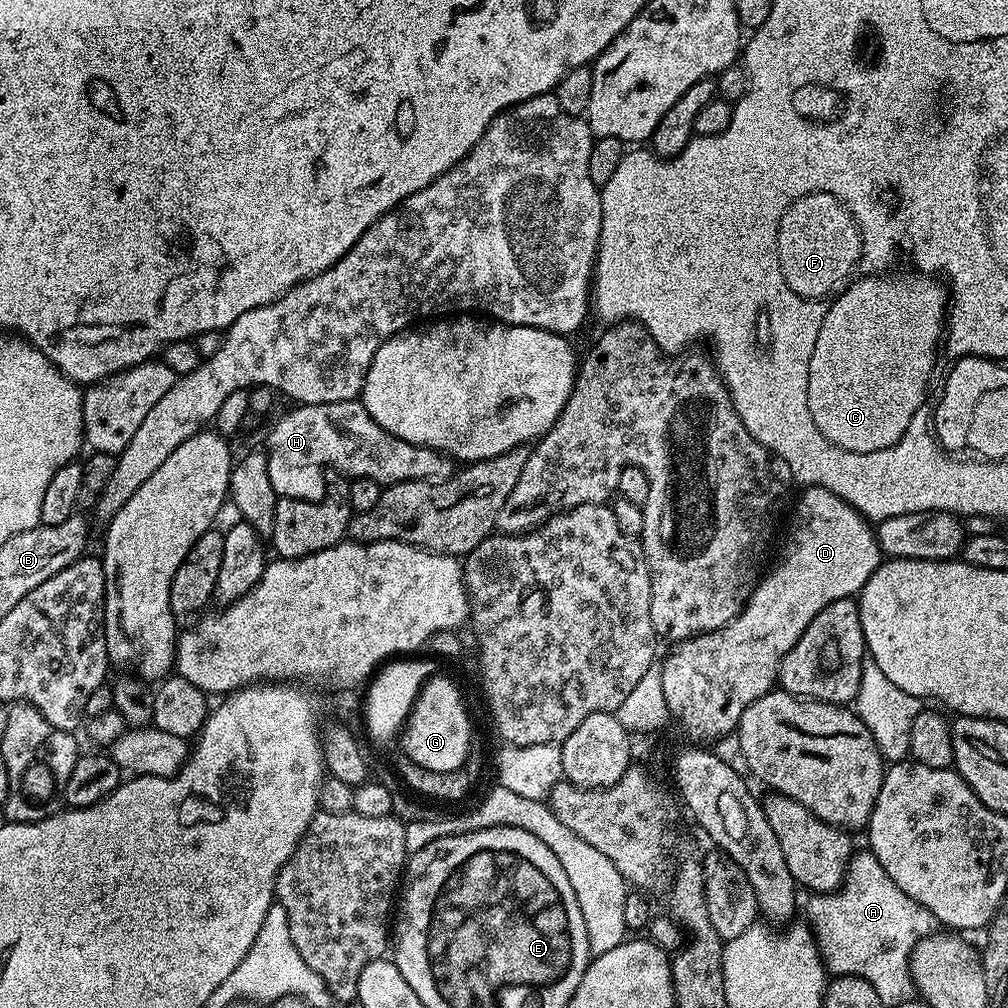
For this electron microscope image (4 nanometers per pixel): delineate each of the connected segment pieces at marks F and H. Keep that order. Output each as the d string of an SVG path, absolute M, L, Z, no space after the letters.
M815 192L796 199L784 211L782 220L781 267L792 284L790 290L804 299L825 299L832 290L841 289L855 275L859 265L856 257L858 238L832 193Z
M359 399L292 408L273 426L266 447L271 485L281 499L319 501L326 494L324 470L339 472L345 478L370 478L381 486L407 480L439 482L453 474L449 457L390 434L370 418Z

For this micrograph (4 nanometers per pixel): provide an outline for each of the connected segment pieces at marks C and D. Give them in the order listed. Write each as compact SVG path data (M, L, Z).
M928 274L892 275L853 279L836 297L841 296L828 304L822 330L818 330L818 342L814 342L808 371L810 414L816 430L842 450L873 452L894 446L906 434L910 418L926 404L924 391L946 326L946 288Z
M805 487L804 492L796 500L796 509L792 512L792 521L788 524L788 537L784 540L784 549L780 552L780 561L772 568L772 573L765 575L763 579L756 585L756 589L752 591L752 597L748 599L744 609L737 614L734 619L726 626L722 626L713 632L704 632L701 636L692 636L689 640L681 640L675 645L676 648L668 657L663 657L662 667L660 669L660 677L662 678L662 694L666 694L666 706L668 707L669 717L689 736L692 742L715 742L722 736L735 733L740 727L740 719L746 710L746 706L750 706L750 702L754 702L758 698L762 698L767 692L773 691L774 685L778 680L780 671L780 663L782 658L786 658L786 654L794 646L794 642L798 642L798 638L802 638L802 634L806 630L806 626L810 626L810 622L814 622L814 618L822 610L826 610L826 606L830 606L830 602L835 600L847 600L855 597L866 586L866 582L870 578L870 574L874 574L874 570L878 570L878 566L882 562L882 553L880 544L876 541L876 534L873 525L864 519L863 514L856 508L851 508L842 498L838 498L838 494L834 494L825 488Z

